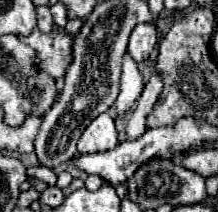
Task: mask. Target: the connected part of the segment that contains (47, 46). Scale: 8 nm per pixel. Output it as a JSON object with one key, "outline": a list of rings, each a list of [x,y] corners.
{"outline":[[[53,26],[53,30],[49,34],[43,34],[43,32],[35,30],[29,36],[19,36],[19,39],[37,50],[39,58],[43,60],[43,64],[39,68],[43,68],[55,80],[65,76],[65,72],[71,64],[73,38],[67,36],[63,32],[63,28]]]}

